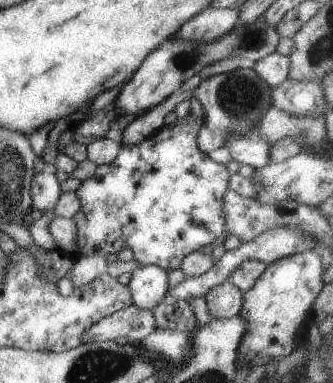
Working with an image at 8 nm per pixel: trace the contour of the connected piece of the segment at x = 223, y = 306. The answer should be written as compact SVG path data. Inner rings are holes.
M228 280L206 293L210 315L214 319L231 319L243 307L244 293Z

